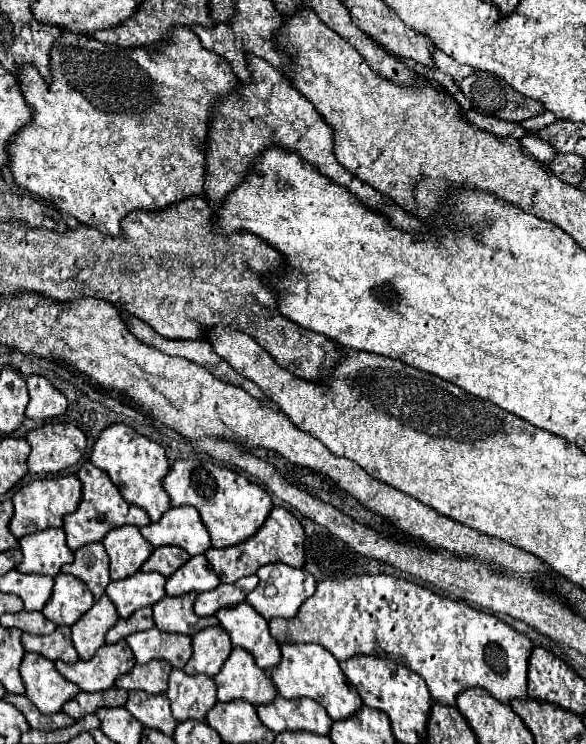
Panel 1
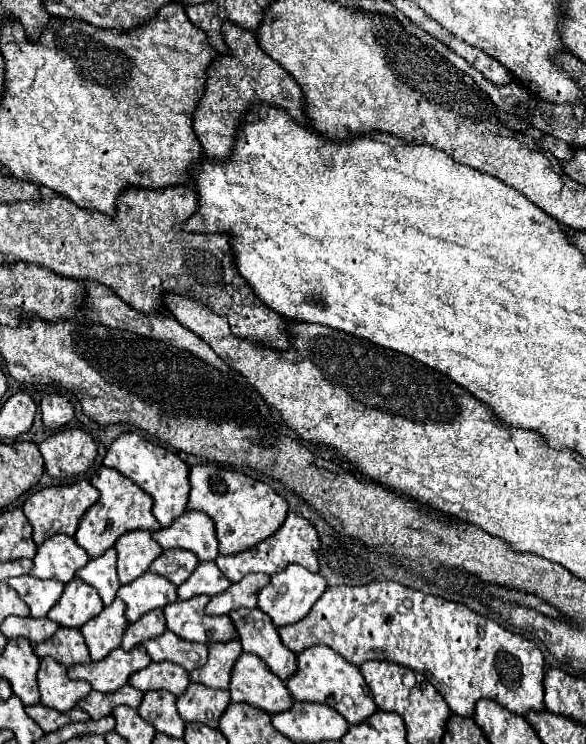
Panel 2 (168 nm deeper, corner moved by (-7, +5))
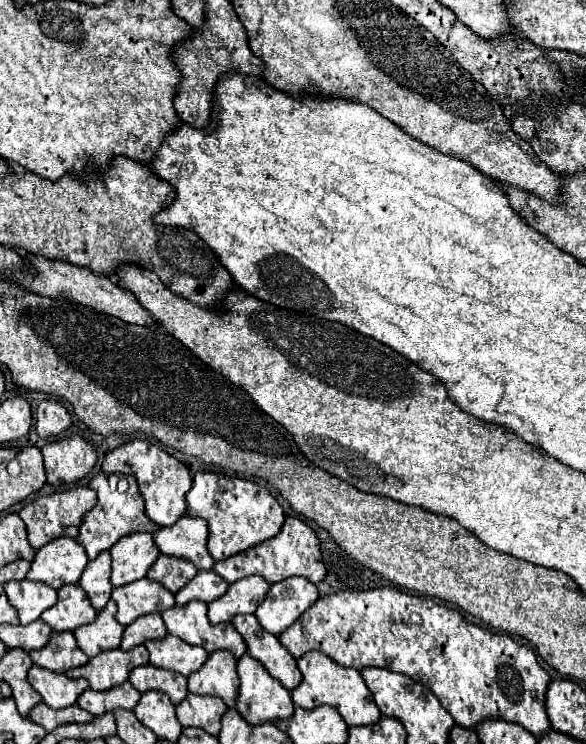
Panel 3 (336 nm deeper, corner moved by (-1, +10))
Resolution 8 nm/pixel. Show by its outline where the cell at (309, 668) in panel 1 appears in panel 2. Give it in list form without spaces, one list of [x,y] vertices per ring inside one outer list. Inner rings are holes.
[[[325,645],[309,647],[297,655],[297,673],[293,675],[293,679],[287,681],[287,689],[291,691],[295,701],[323,703],[323,705],[333,707],[351,725],[363,723],[365,719],[369,719],[377,711],[371,689],[367,687],[359,667],[345,661],[339,653],[335,653],[333,649],[329,649]]]

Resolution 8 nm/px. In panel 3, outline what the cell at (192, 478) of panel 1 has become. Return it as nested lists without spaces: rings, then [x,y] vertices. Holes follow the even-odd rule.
[[[197,472],[193,476],[193,486],[187,492],[187,514],[201,516],[209,524],[209,554],[215,560],[225,560],[239,554],[263,540],[273,538],[285,520],[283,508],[271,496],[271,492],[251,480],[243,480],[231,474],[219,472]]]

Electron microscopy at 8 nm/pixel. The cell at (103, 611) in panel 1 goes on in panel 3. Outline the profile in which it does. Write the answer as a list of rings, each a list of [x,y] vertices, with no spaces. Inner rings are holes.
[[[109,600],[107,606],[97,614],[95,622],[85,624],[73,632],[79,648],[89,658],[93,658],[95,654],[99,654],[103,650],[119,648],[125,628],[115,620],[115,614],[117,614],[117,604],[113,600]]]

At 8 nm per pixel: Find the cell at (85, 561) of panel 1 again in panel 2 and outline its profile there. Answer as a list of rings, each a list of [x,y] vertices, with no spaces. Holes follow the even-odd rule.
[[[109,549],[105,555],[101,555],[97,559],[91,559],[83,569],[77,571],[77,577],[83,583],[87,583],[87,585],[91,585],[91,587],[97,589],[97,593],[103,599],[105,605],[113,603],[115,593],[121,587],[121,583],[117,579],[115,559],[117,559],[115,549]]]

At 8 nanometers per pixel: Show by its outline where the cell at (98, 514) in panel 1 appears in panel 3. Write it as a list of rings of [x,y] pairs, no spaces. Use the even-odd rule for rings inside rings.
[[[99,472],[97,476],[91,478],[89,486],[97,492],[97,506],[85,514],[79,526],[79,536],[77,536],[77,542],[85,548],[89,560],[97,558],[99,552],[109,550],[121,536],[127,536],[133,532],[155,532],[159,528],[145,514],[145,502],[137,488],[135,476]]]

